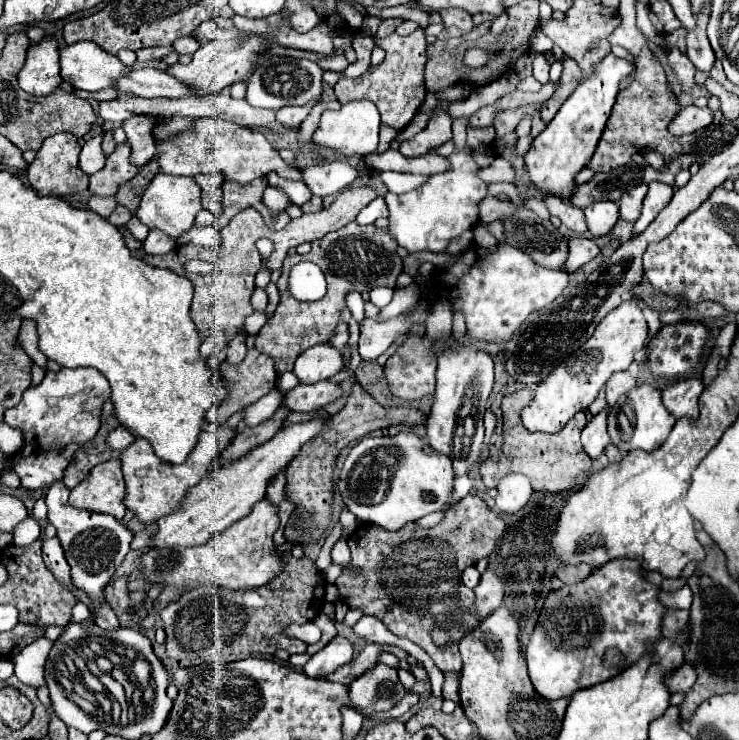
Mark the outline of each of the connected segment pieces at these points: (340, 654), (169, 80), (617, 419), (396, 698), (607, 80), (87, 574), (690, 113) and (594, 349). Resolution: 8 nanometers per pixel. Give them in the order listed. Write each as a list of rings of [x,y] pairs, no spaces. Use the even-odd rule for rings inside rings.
[[[335,637],[331,639],[331,643],[321,649],[319,653],[315,653],[303,667],[303,673],[307,677],[313,679],[325,679],[327,675],[331,675],[333,671],[337,671],[337,667],[349,663],[353,657],[353,647],[345,637]]]
[[[139,67],[133,69],[127,77],[119,79],[119,89],[135,93],[139,97],[167,97],[167,99],[177,99],[177,97],[199,97],[197,91],[189,91],[185,83],[177,83],[167,71],[163,69],[153,69],[153,67]]]
[[[647,385],[635,387],[627,395],[623,395],[613,407],[609,407],[609,413],[607,413],[607,431],[609,431],[611,443],[625,453],[633,449],[653,451],[661,447],[663,441],[669,437],[673,425],[675,425],[675,419],[665,411],[661,403],[661,393]]]
[[[379,663],[349,685],[351,703],[363,717],[393,709],[405,695],[397,671]]]
[[[605,57],[601,63],[597,63],[589,73],[583,75],[577,89],[567,97],[567,101],[561,105],[553,121],[533,139],[531,149],[525,155],[525,167],[529,181],[545,195],[561,195],[567,199],[575,185],[575,175],[587,165],[591,159],[597,141],[603,133],[603,127],[609,119],[611,107],[615,103],[619,83],[633,71],[633,65],[619,57]]]
[[[55,481],[53,487],[49,487],[47,507],[49,521],[57,527],[57,535],[61,539],[67,563],[71,565],[73,585],[85,591],[95,607],[107,603],[105,587],[125,559],[125,555],[129,553],[129,543],[133,539],[131,531],[111,515],[95,511],[77,511],[77,507],[69,507],[69,489],[63,485],[63,481]]]
[[[683,107],[677,117],[671,121],[669,129],[673,135],[685,135],[691,131],[697,131],[701,127],[707,127],[713,123],[713,111],[709,107]]]
[[[635,301],[621,303],[611,313],[607,313],[607,317],[597,325],[595,333],[585,341],[585,345],[535,385],[533,399],[521,409],[521,421],[525,429],[543,433],[561,431],[575,413],[585,411],[593,399],[597,399],[599,391],[605,387],[613,373],[625,371],[631,365],[633,355],[647,345],[647,333],[647,321]]]

